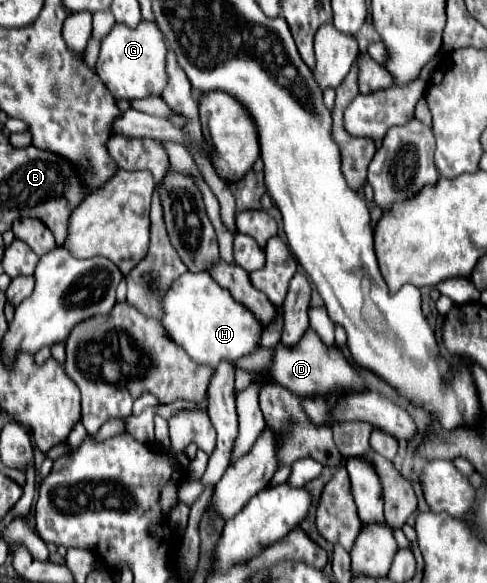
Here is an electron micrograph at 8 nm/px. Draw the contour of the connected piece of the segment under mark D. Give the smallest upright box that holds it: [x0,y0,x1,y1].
[254,328,364,398]

